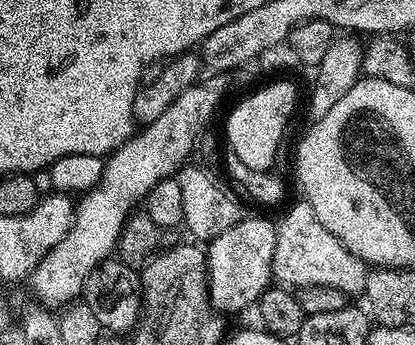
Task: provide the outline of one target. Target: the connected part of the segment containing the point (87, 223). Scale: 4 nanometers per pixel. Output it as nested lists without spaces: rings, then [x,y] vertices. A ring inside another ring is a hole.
[[[218,81],[204,83],[197,82],[182,90],[182,94],[174,98],[166,114],[143,125],[128,137],[121,148],[117,148],[104,160],[100,182],[79,197],[72,224],[62,242],[49,250],[30,273],[32,292],[36,295],[33,297],[45,308],[63,309],[83,293],[88,275],[115,253],[122,226],[128,221],[133,209],[147,197],[155,184],[169,179],[191,157],[188,155],[191,154],[200,131],[211,122],[212,115],[224,96],[224,88]]]

